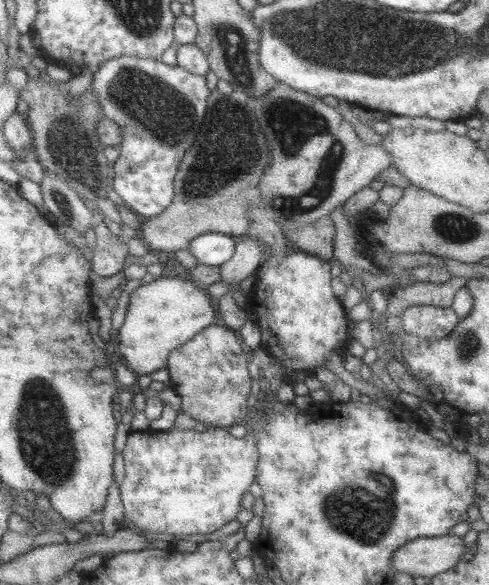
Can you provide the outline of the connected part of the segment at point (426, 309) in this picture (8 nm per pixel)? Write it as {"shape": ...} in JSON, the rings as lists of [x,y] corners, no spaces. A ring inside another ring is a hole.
{"shape":[[[427,304],[407,306],[399,317],[403,332],[428,342],[444,338],[459,321],[449,306],[437,307]]]}

